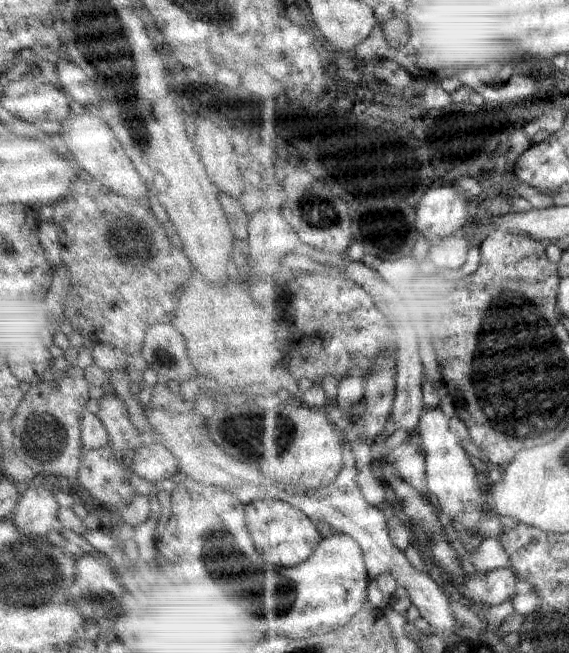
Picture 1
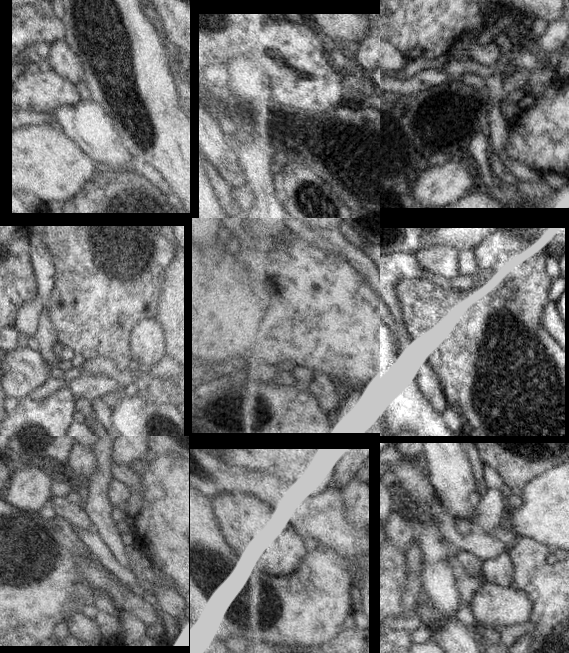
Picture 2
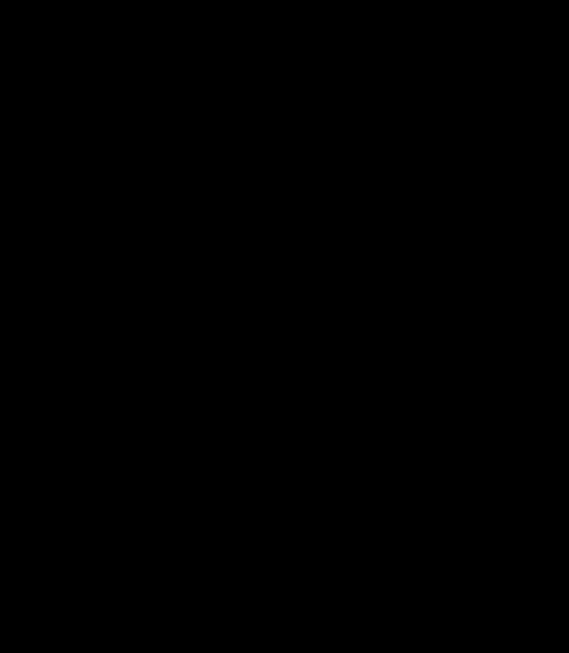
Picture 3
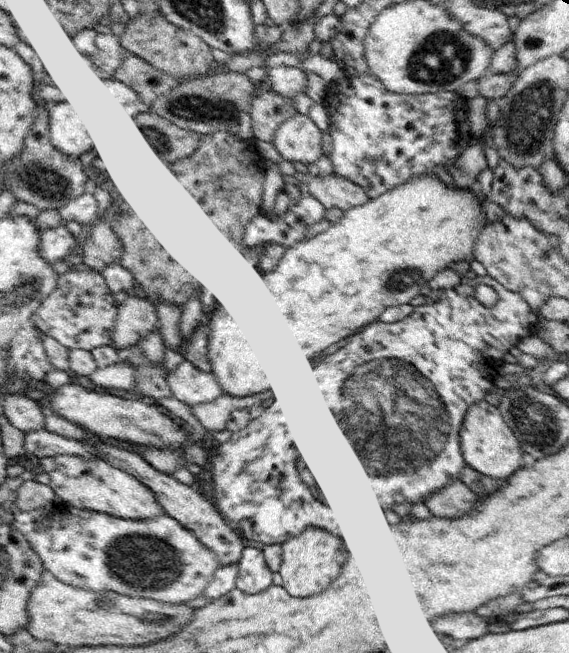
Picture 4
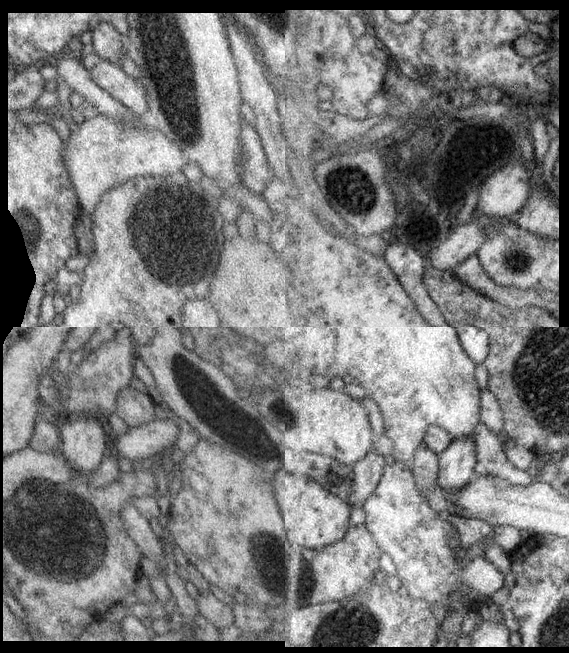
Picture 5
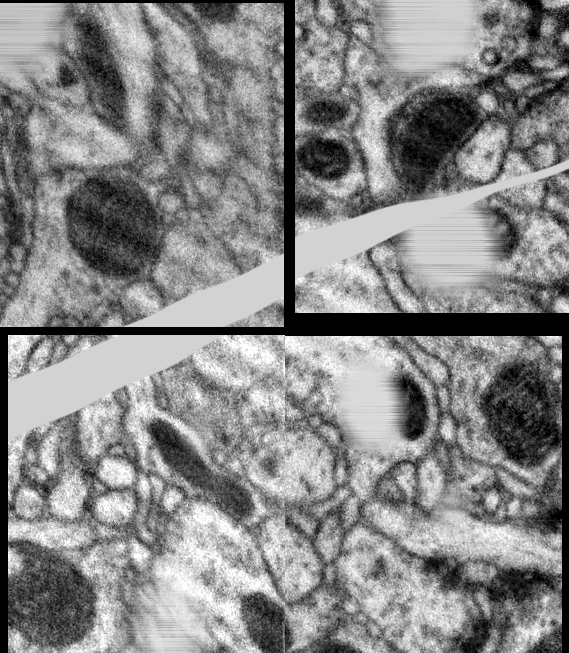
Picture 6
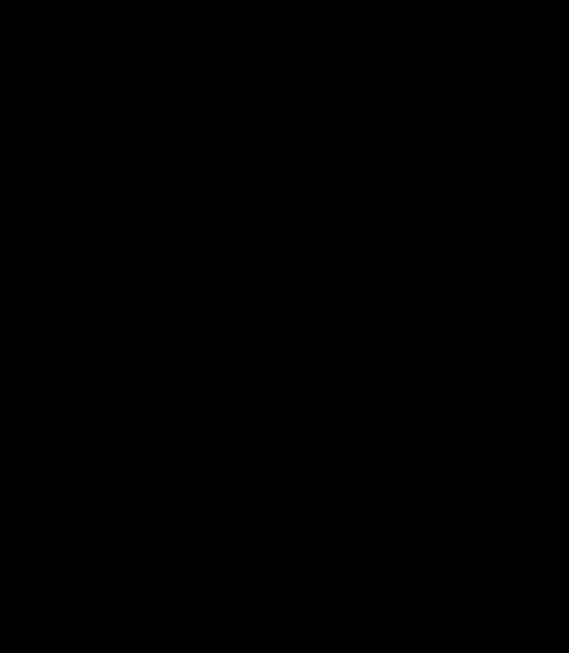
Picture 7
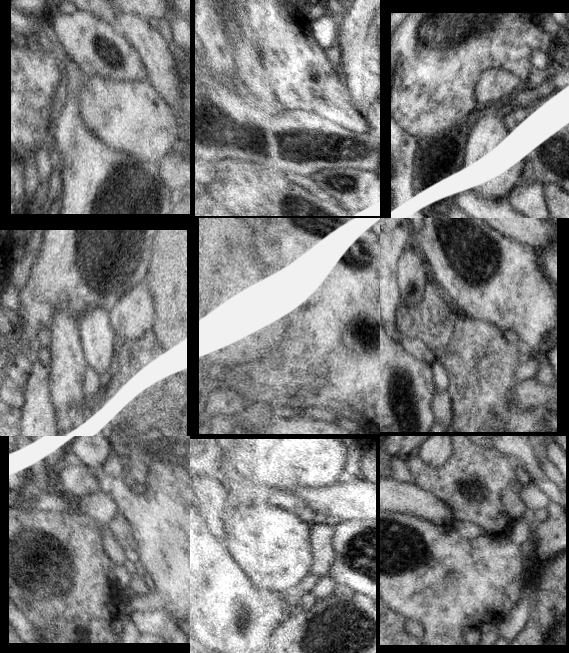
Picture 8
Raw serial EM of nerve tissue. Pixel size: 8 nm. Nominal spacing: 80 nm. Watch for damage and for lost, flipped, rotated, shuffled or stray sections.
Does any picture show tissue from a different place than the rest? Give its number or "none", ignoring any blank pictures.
4

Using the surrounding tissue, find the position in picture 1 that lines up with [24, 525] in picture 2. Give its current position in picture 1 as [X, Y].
[35, 546]

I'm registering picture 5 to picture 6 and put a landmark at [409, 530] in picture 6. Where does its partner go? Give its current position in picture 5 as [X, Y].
[437, 490]

